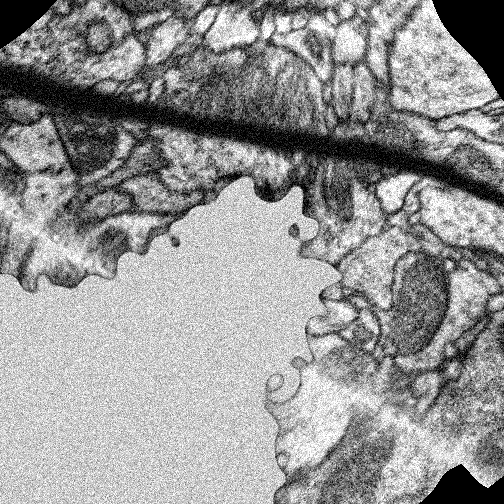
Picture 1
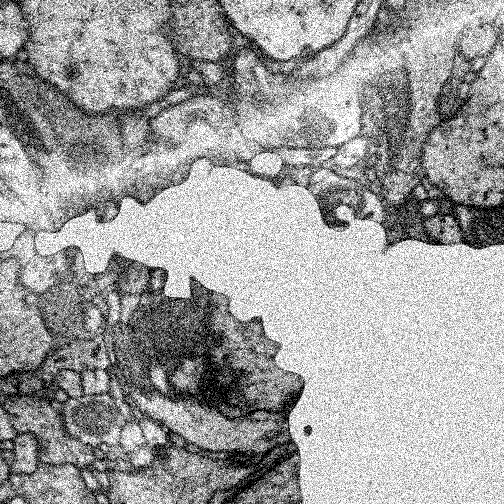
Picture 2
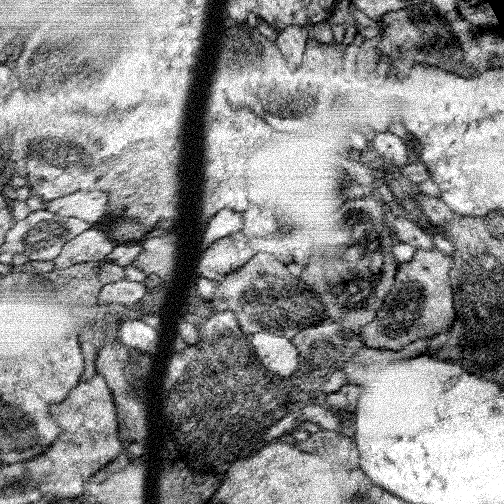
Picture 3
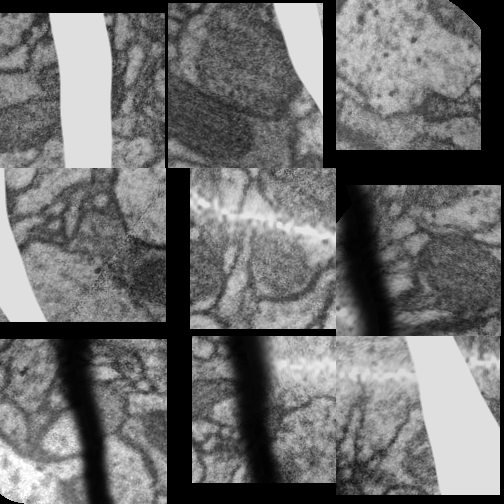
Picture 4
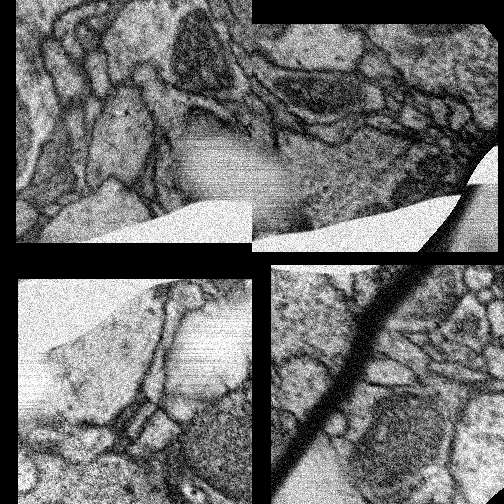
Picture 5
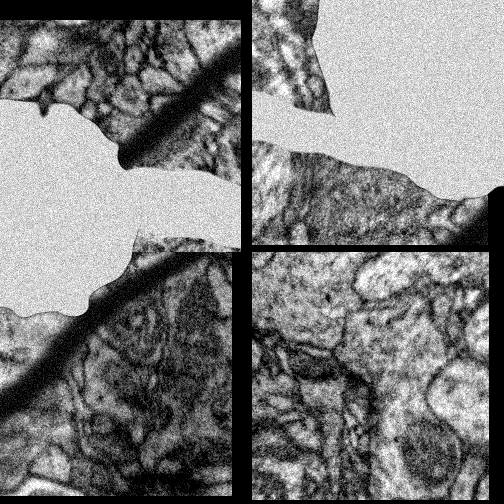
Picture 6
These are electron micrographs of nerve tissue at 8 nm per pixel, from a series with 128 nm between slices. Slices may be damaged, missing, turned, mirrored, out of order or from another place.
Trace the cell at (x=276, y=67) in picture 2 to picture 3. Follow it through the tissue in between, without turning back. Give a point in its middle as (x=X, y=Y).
(x=345, y=399)

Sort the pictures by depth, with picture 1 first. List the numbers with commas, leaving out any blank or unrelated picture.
1, 5, 6, 3, 4, 2

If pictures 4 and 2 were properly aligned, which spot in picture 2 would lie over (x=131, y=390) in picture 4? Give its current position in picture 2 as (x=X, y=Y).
(x=91, y=289)

